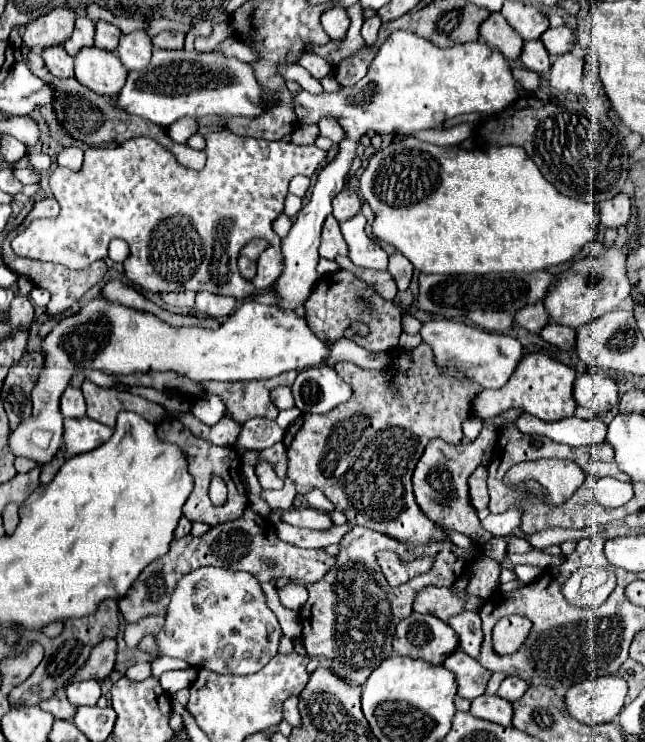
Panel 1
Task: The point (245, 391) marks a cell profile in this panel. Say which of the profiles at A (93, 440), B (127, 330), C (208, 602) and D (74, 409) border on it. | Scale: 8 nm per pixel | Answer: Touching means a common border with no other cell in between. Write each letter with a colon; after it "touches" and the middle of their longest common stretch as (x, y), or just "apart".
A: apart
B: touches (250, 379)
C: apart
D: apart

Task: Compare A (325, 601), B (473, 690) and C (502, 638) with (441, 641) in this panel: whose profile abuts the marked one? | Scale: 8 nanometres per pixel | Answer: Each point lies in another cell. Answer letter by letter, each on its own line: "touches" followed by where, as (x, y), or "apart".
A: touches (395, 632)
B: touches (449, 655)
C: apart

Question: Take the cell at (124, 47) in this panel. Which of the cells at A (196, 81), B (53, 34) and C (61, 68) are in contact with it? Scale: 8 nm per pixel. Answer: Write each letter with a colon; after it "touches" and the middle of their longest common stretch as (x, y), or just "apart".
A: touches (144, 67)
B: apart
C: apart

